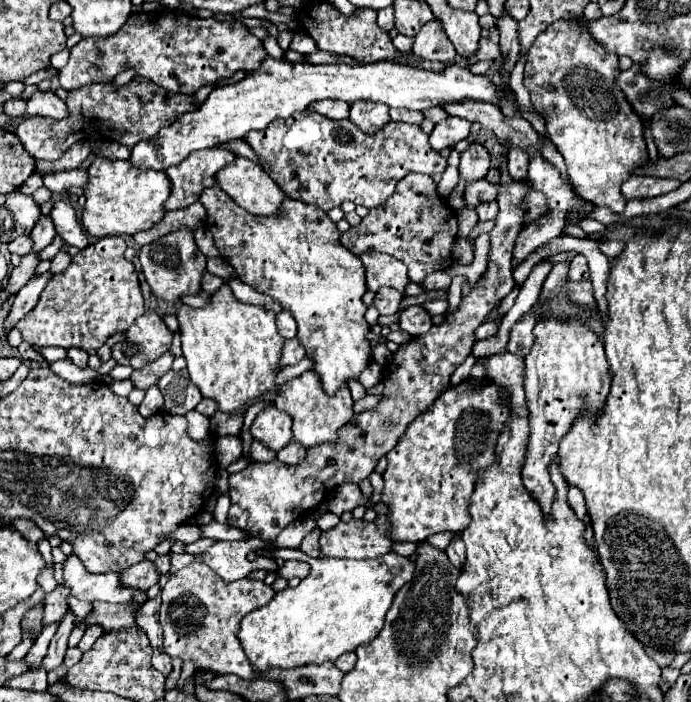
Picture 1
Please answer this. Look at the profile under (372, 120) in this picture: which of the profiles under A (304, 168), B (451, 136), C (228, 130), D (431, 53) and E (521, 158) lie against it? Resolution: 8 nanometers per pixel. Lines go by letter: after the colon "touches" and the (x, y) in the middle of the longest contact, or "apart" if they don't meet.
A: touches (364, 131)
B: apart
C: touches (372, 102)
D: apart
E: apart

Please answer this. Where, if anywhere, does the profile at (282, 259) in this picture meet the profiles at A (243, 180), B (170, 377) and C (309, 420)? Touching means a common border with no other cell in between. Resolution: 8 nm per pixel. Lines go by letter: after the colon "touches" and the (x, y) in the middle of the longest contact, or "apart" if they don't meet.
A: touches (246, 209)
B: apart
C: touches (322, 387)

